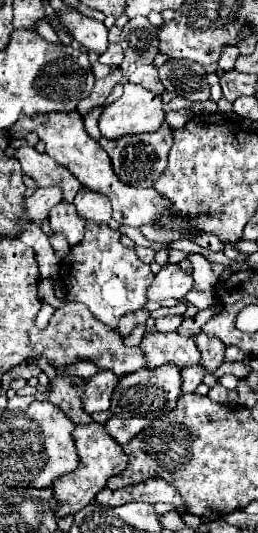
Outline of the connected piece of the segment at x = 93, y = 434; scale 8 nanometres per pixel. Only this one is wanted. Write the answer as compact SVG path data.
M90 423L90 425L78 425L72 431L74 437L74 445L80 457L80 465L78 469L58 477L54 481L54 499L58 501L58 517L66 517L66 515L74 515L78 509L86 507L100 489L106 487L106 481L118 473L122 473L122 469L126 469L126 455L122 453L122 447L106 433L104 425L100 423Z

